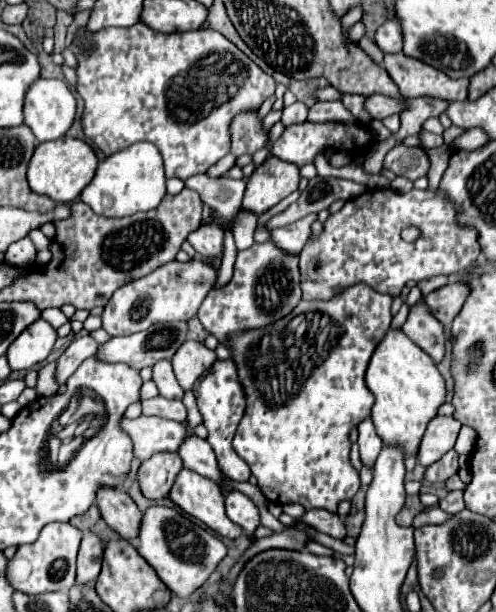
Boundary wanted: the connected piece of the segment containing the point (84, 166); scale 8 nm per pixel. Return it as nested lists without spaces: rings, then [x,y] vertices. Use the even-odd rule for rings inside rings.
[[[61,137],[49,143],[39,143],[35,147],[35,153],[27,169],[27,181],[35,193],[47,195],[55,203],[71,203],[81,195],[85,185],[93,179],[95,169],[97,169],[97,157],[85,141],[75,137]]]

